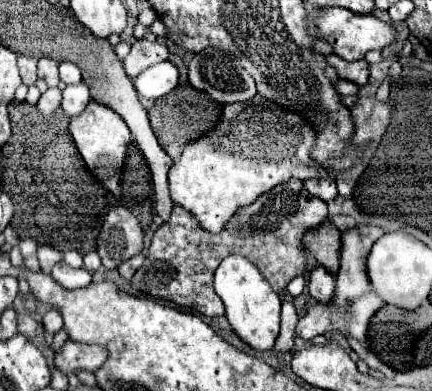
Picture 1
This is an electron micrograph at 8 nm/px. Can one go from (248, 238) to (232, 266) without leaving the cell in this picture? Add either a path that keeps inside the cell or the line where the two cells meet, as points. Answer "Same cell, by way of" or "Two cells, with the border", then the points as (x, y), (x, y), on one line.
Two cells, with the border (224, 305), (221, 297), (214, 290), (214, 274), (221, 261), (230, 254), (239, 254), (249, 259), (269, 283)

